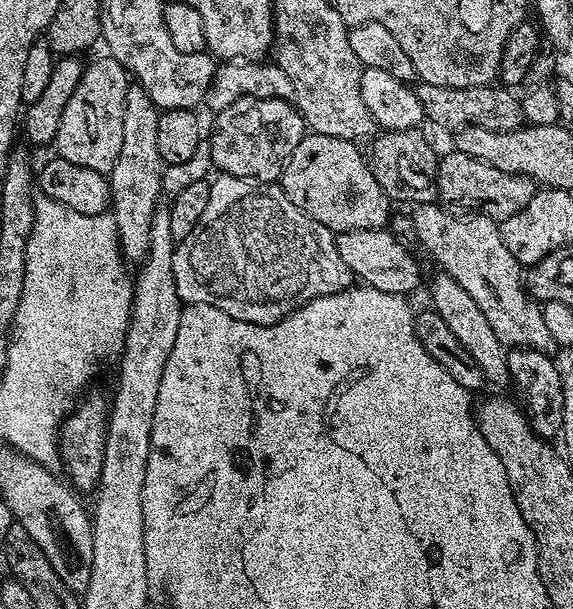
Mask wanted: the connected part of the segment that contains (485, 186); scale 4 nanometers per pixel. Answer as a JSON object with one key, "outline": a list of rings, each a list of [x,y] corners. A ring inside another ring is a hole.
{"outline":[[[457,149],[442,153],[437,163],[435,194],[446,207],[461,212],[476,212],[500,224],[522,210],[539,189],[538,183],[524,174],[508,174],[483,160],[475,160]]]}

